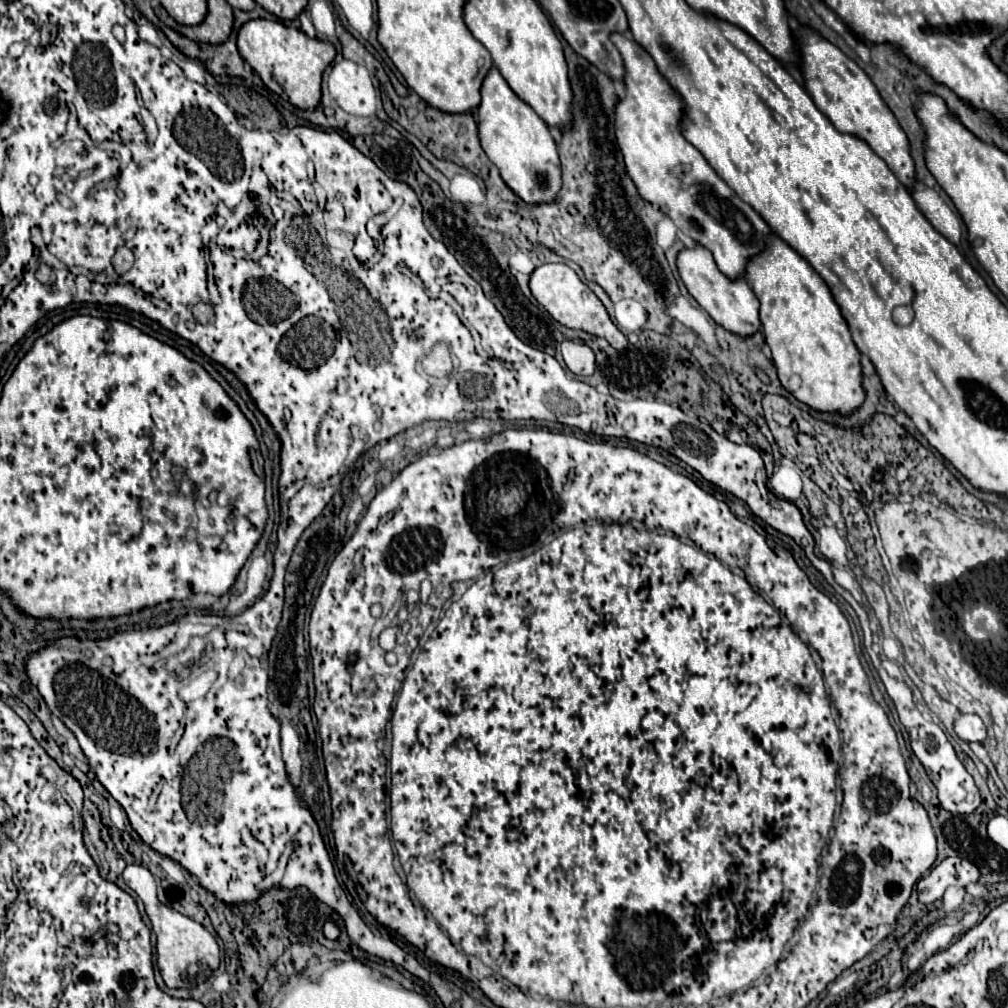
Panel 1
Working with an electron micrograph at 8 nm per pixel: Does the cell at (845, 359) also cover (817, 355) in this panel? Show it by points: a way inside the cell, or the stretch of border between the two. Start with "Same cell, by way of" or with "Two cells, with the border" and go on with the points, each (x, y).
Same cell, by way of (840, 361)

